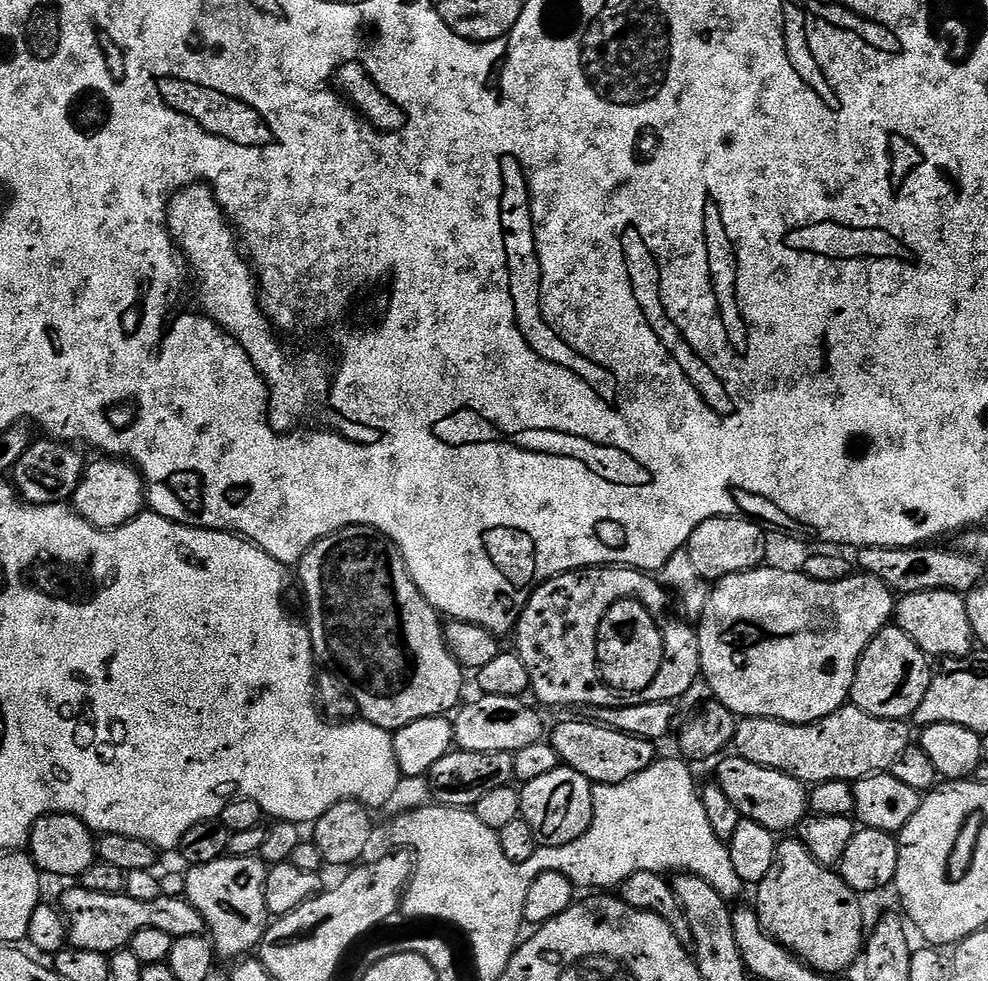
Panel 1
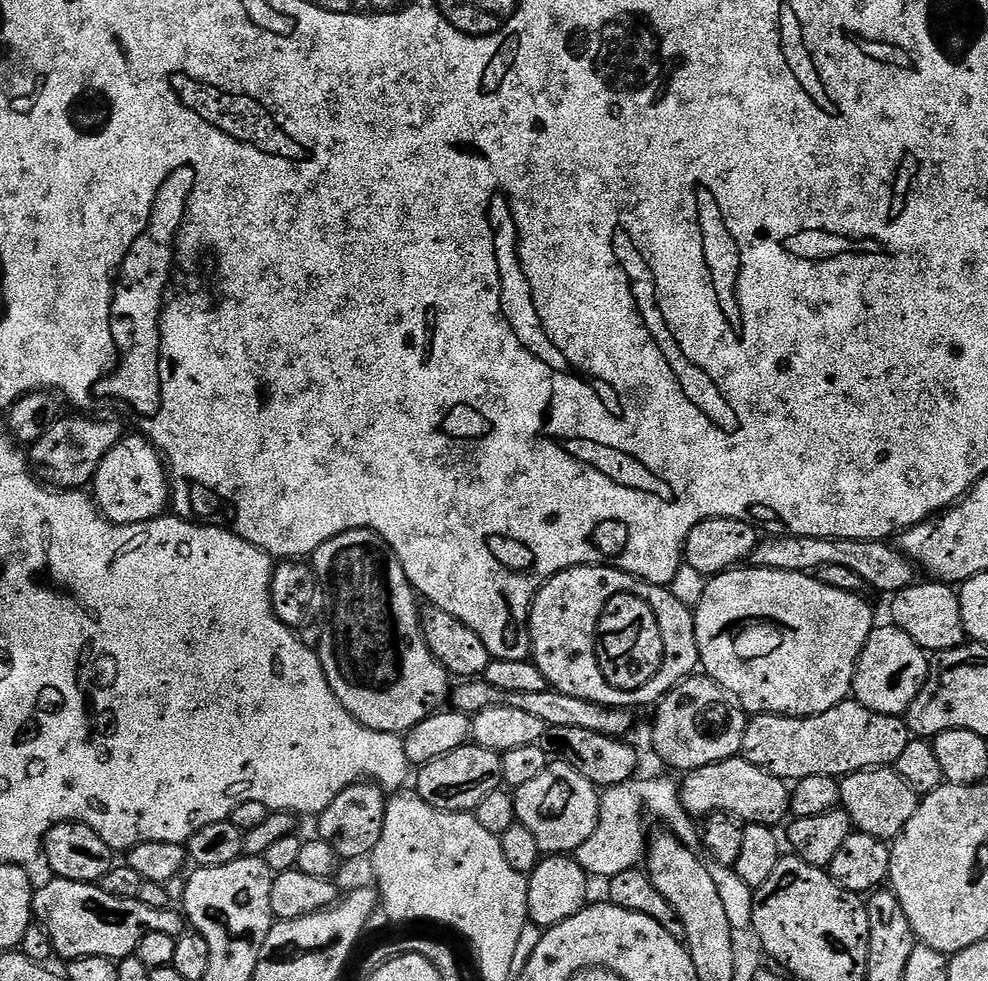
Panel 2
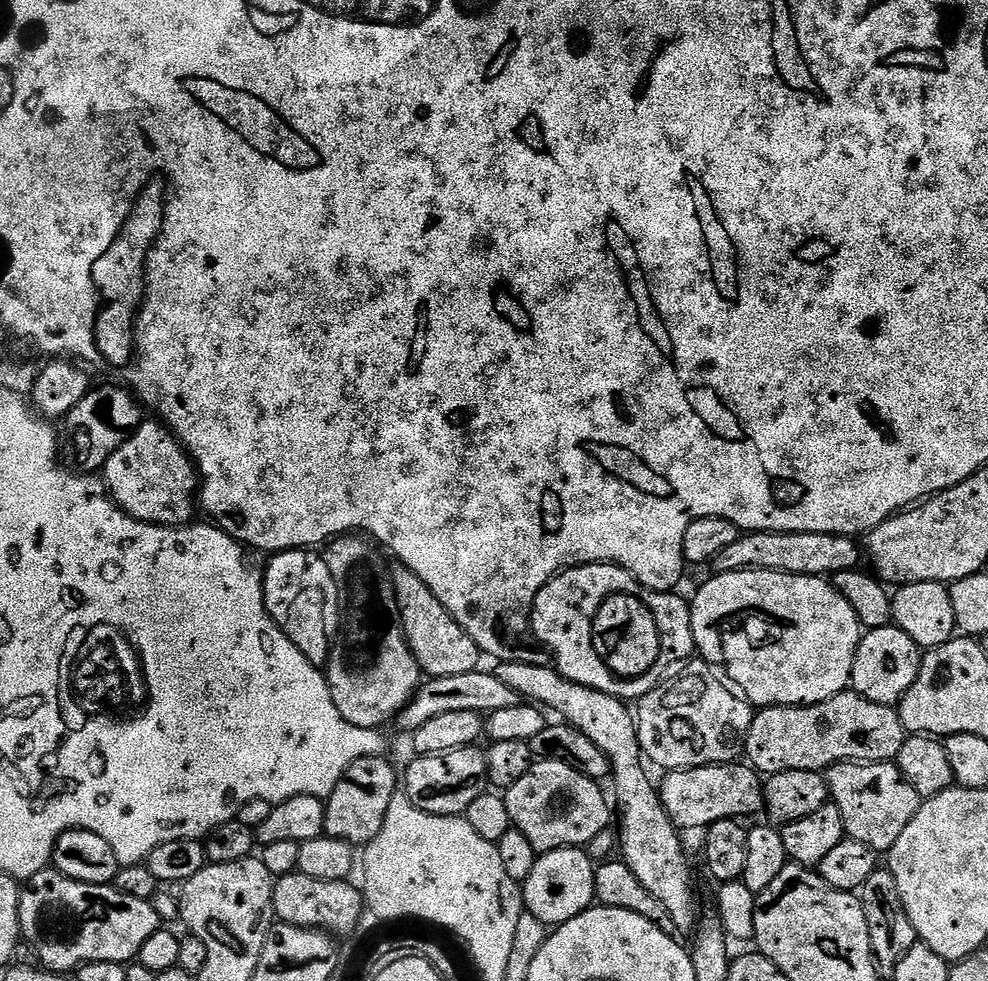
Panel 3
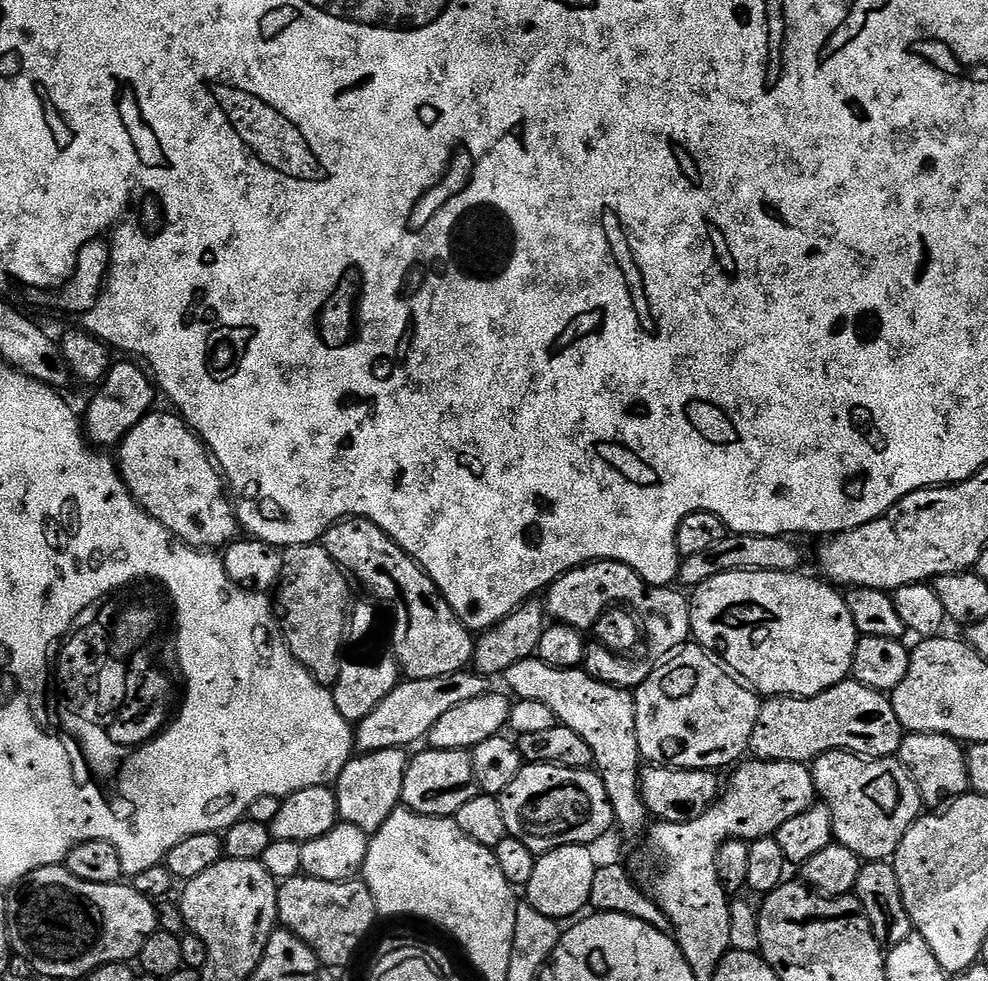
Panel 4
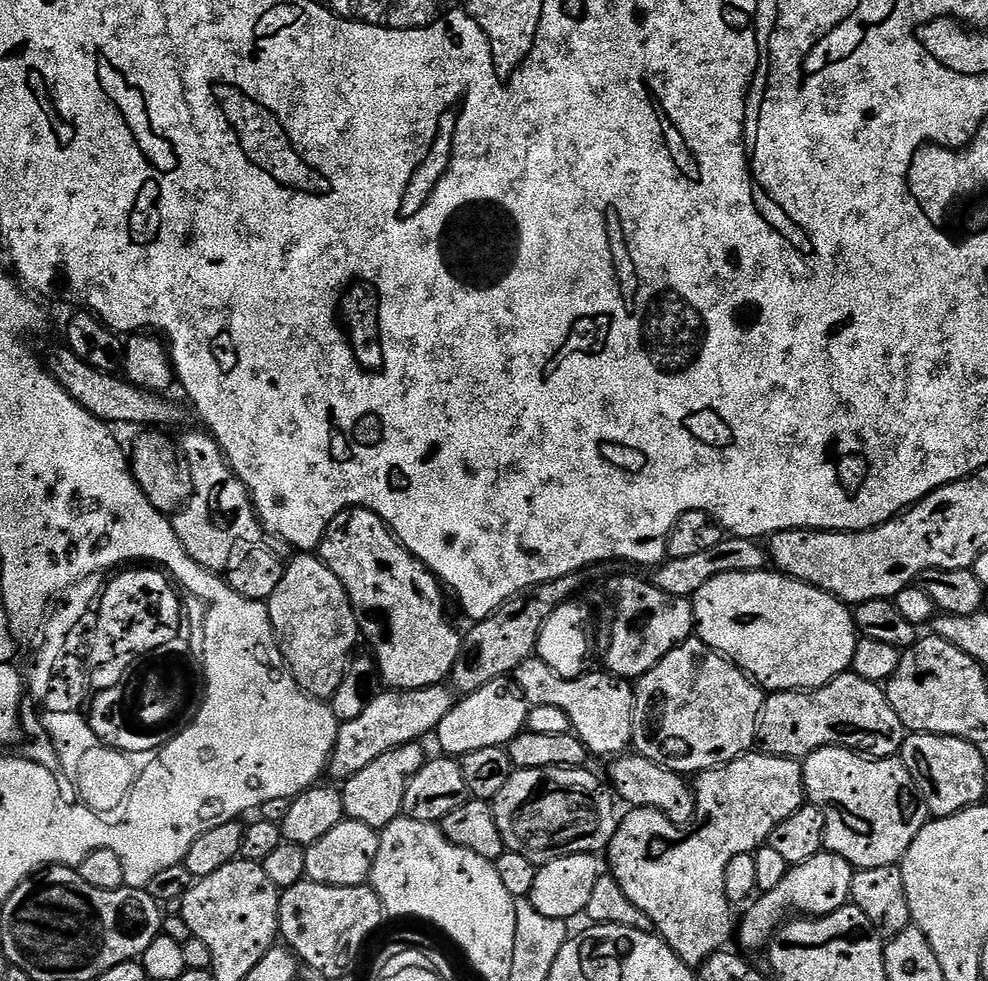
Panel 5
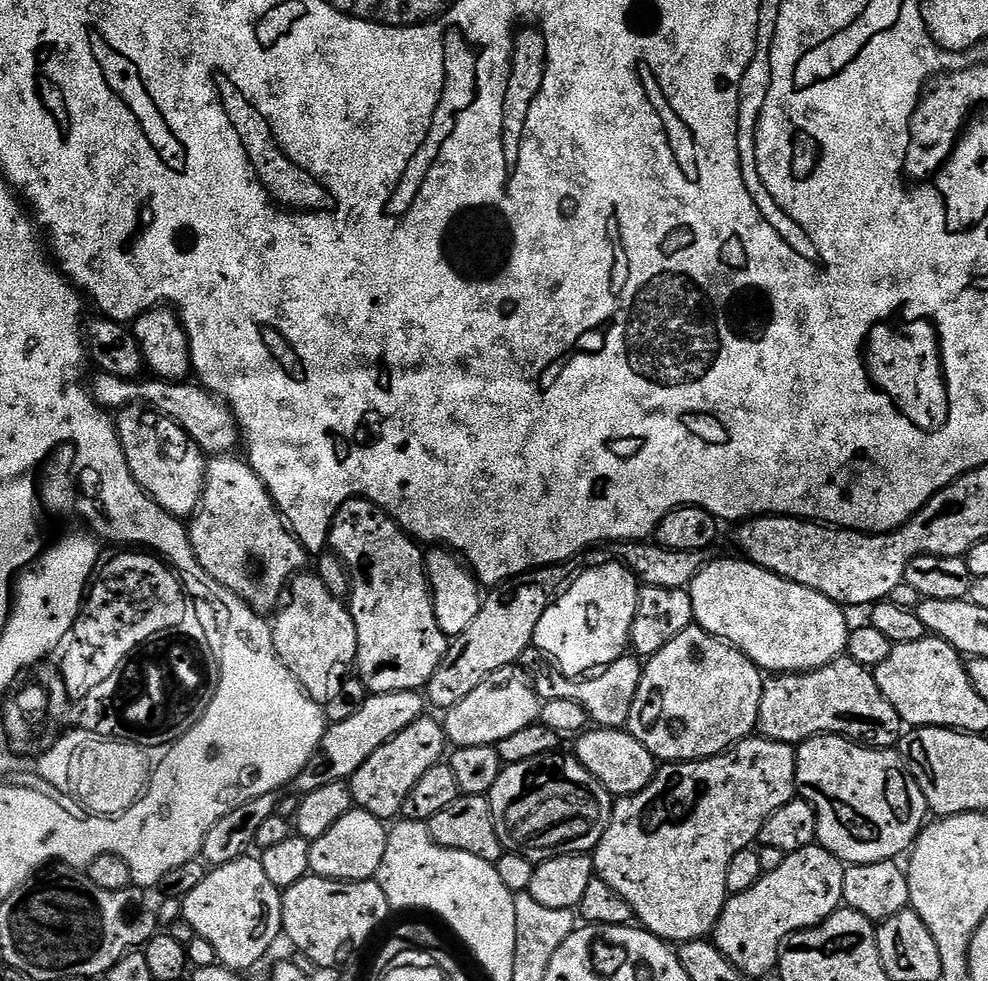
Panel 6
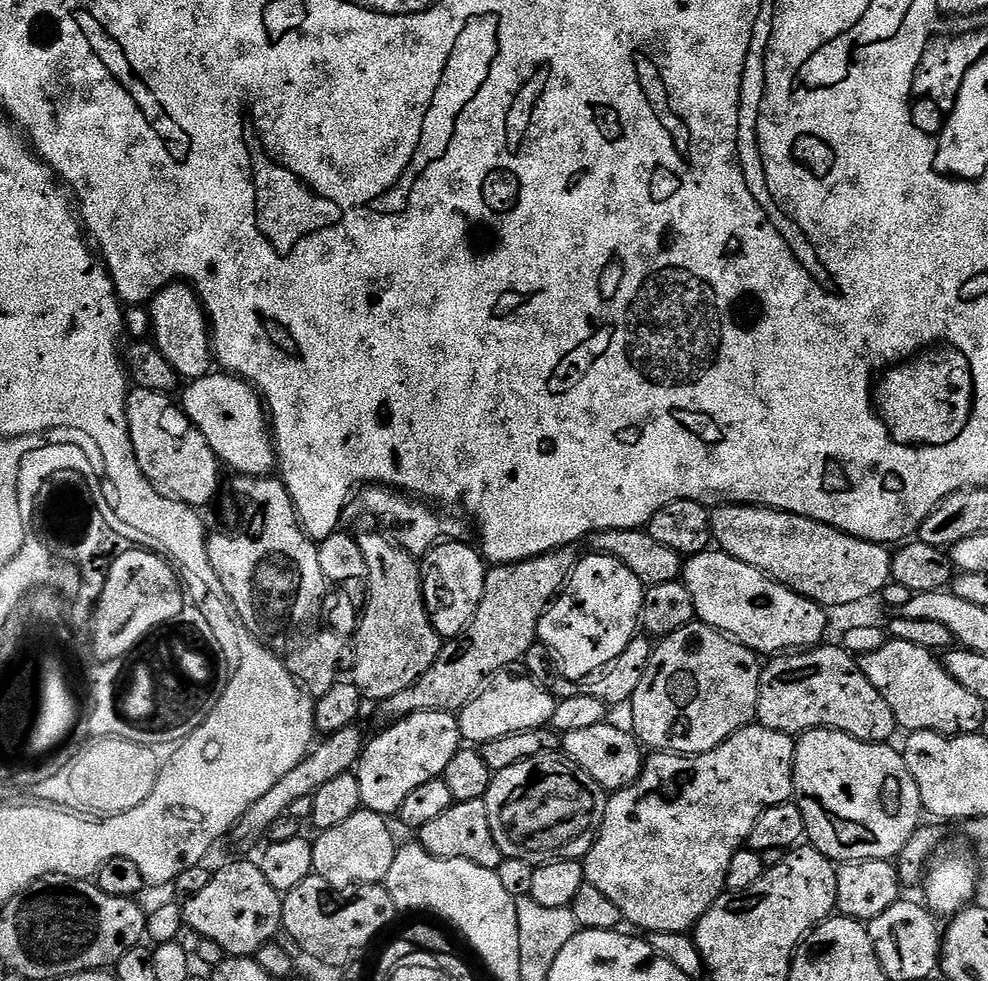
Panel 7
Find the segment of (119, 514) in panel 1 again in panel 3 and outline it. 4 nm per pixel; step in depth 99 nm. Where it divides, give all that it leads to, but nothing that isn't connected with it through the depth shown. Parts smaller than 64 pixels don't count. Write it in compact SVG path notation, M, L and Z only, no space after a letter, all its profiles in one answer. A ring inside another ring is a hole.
M145 419L137 428L132 431L132 436L126 438L126 442L122 442L122 446L118 446L118 450L114 450L114 454L110 454L110 458L105 462L102 469L102 479L106 487L108 487L108 494L111 496L113 502L122 509L127 516L133 516L136 520L141 520L147 524L163 524L165 526L187 526L193 523L194 516L192 516L192 504L194 508L194 497L198 492L198 473L196 465L192 463L192 457L184 450L183 444L172 435L171 431L163 423L157 422L155 419Z

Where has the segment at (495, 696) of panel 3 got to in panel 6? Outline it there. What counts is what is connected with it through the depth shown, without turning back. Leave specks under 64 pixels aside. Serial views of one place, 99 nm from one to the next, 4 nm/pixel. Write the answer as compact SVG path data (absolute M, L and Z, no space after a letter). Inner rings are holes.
M419 691L369 695L368 700L358 706L351 718L325 727L322 742L318 742L318 750L314 750L310 762L306 762L306 766L295 778L295 791L303 794L318 790L321 786L351 781L358 766L362 766L362 762L366 762L374 750L386 746L390 738L402 734L406 726L421 719L425 715L424 708L426 709L426 700Z

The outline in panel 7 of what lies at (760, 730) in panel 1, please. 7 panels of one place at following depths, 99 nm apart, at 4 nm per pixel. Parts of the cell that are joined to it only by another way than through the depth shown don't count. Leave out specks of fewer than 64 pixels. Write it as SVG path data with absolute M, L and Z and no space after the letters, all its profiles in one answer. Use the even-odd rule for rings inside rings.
M813 646L791 654L776 654L763 665L755 719L764 728L803 734L812 728L832 728L870 744L886 744L898 725L886 698L870 686L857 657L844 647Z

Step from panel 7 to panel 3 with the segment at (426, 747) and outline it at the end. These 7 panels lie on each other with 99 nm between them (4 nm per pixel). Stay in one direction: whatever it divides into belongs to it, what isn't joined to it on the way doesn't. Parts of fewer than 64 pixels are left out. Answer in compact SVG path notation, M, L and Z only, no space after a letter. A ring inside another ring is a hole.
M363 756L358 758L346 770L346 774L334 786L332 793L326 797L327 835L338 838L353 846L366 846L374 838L378 838L378 830L382 830L382 822L386 818L386 810L390 810L390 798L398 795L398 768L384 756Z

